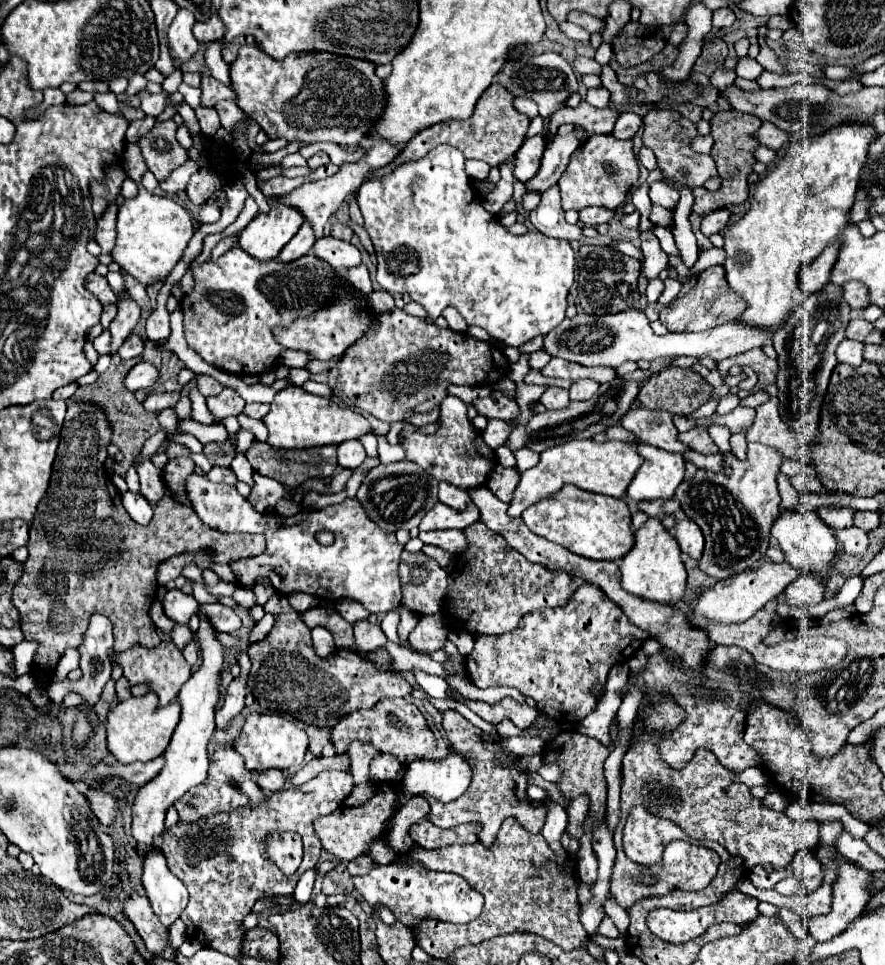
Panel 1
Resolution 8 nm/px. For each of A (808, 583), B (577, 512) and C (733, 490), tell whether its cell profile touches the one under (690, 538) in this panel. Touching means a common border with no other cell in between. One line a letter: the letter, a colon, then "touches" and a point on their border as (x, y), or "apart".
A: apart
B: apart
C: touches (701, 531)

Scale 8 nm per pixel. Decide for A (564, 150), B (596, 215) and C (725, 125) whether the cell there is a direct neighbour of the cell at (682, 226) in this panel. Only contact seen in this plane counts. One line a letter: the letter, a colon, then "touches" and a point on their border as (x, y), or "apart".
A: apart
B: apart
C: touches (693, 201)

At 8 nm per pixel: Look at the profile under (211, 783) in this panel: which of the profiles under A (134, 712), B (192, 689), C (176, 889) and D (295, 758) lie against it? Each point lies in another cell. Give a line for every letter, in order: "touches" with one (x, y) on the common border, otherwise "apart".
A: apart
B: touches (198, 783)
C: apart
D: touches (243, 760)

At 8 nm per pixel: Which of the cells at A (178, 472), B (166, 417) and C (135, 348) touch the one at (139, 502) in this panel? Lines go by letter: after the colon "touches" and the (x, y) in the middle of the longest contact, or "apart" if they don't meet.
A: apart
B: apart
C: apart

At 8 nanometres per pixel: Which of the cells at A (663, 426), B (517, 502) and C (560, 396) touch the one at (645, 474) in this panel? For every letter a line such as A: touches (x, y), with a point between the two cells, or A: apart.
A: touches (661, 448)
B: touches (637, 470)
C: apart

